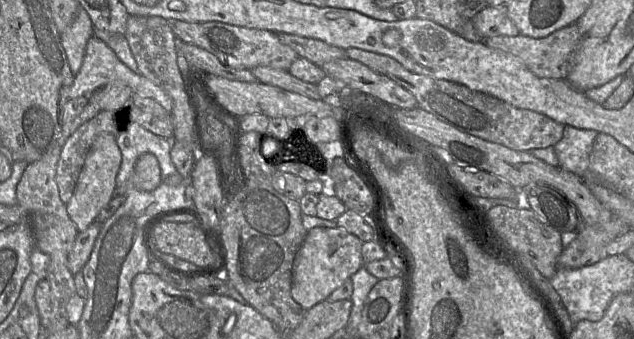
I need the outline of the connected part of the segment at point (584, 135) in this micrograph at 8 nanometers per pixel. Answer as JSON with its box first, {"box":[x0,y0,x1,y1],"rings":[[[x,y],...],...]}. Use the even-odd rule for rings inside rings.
{"box":[554,126,598,183],"rings":[[[564,126],[563,137],[554,145],[559,167],[574,173],[585,183],[598,183],[589,170],[589,156],[598,132],[592,129],[579,129]]]}

